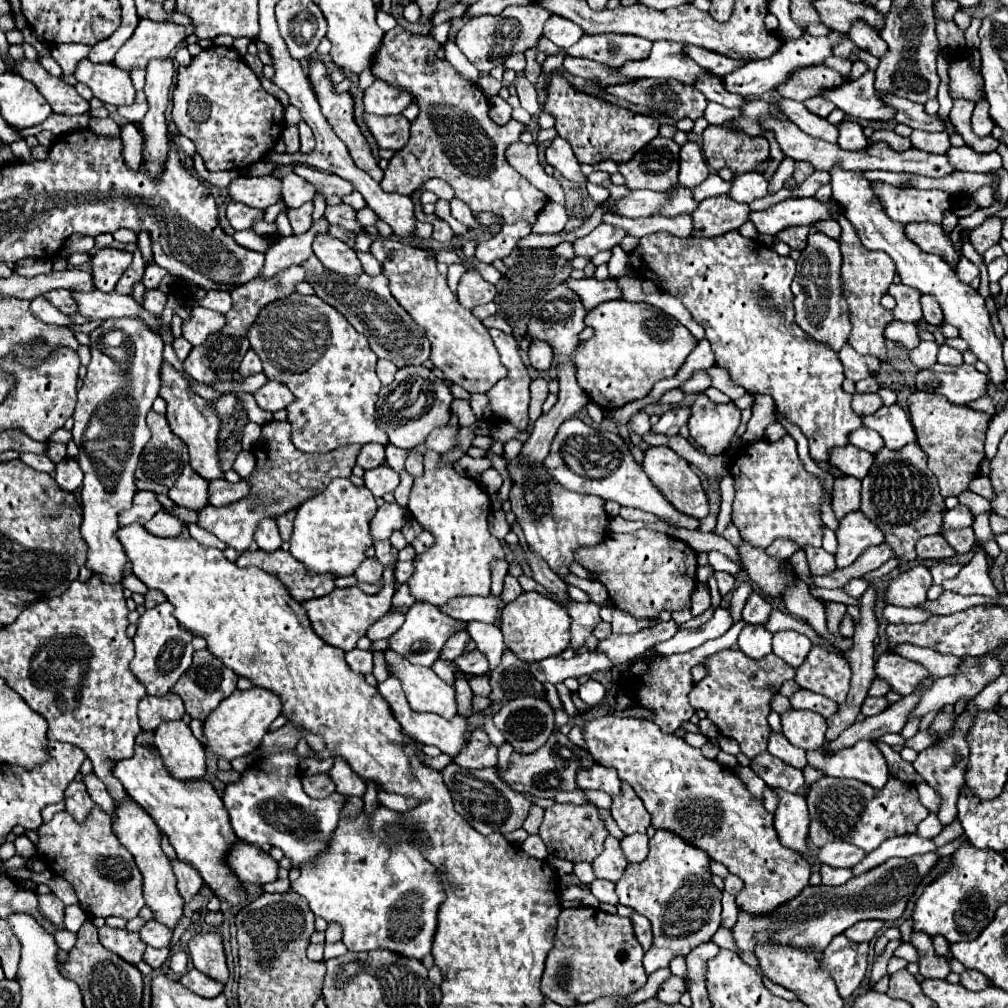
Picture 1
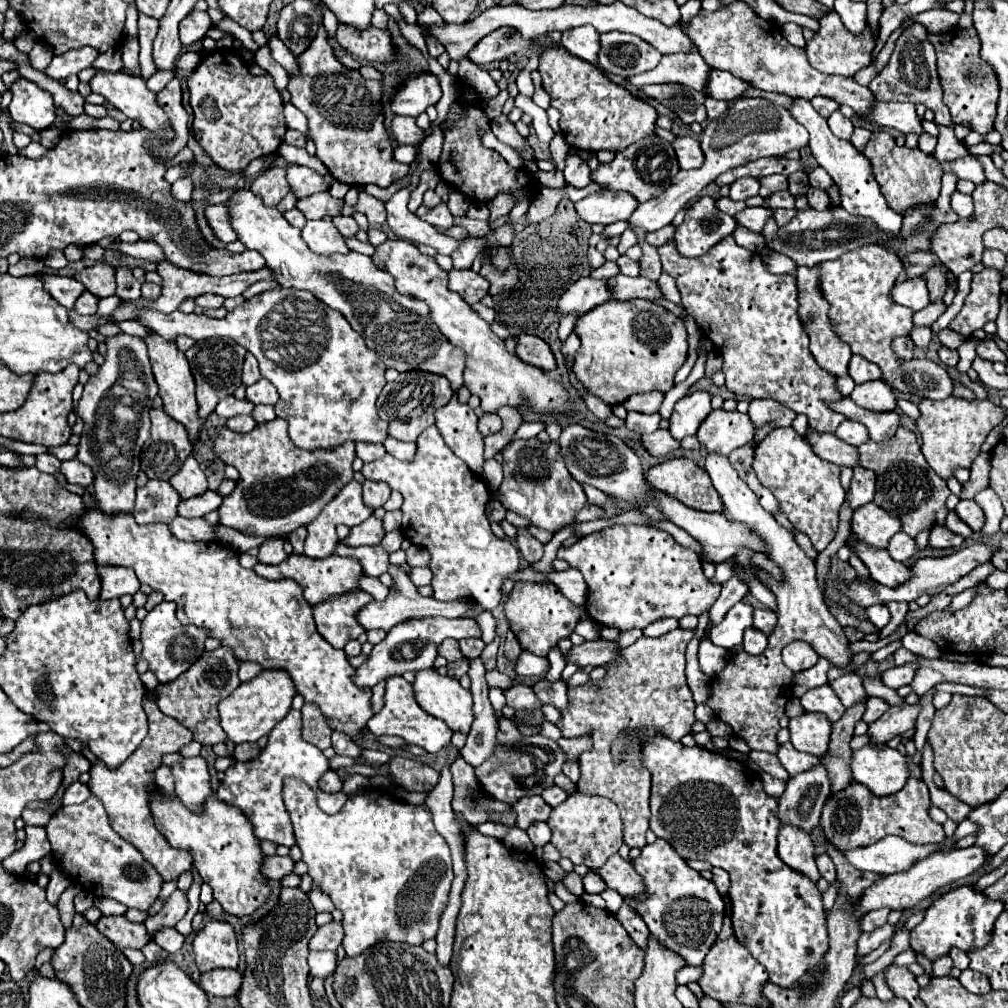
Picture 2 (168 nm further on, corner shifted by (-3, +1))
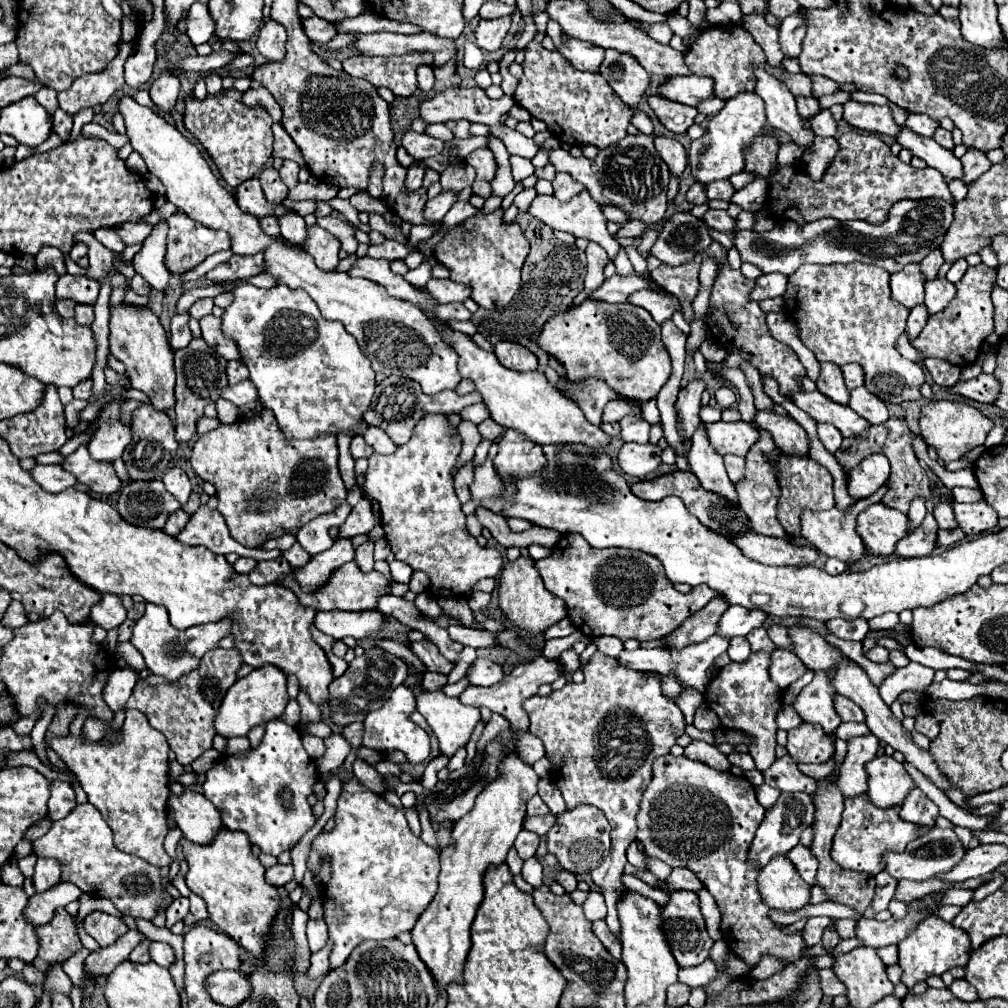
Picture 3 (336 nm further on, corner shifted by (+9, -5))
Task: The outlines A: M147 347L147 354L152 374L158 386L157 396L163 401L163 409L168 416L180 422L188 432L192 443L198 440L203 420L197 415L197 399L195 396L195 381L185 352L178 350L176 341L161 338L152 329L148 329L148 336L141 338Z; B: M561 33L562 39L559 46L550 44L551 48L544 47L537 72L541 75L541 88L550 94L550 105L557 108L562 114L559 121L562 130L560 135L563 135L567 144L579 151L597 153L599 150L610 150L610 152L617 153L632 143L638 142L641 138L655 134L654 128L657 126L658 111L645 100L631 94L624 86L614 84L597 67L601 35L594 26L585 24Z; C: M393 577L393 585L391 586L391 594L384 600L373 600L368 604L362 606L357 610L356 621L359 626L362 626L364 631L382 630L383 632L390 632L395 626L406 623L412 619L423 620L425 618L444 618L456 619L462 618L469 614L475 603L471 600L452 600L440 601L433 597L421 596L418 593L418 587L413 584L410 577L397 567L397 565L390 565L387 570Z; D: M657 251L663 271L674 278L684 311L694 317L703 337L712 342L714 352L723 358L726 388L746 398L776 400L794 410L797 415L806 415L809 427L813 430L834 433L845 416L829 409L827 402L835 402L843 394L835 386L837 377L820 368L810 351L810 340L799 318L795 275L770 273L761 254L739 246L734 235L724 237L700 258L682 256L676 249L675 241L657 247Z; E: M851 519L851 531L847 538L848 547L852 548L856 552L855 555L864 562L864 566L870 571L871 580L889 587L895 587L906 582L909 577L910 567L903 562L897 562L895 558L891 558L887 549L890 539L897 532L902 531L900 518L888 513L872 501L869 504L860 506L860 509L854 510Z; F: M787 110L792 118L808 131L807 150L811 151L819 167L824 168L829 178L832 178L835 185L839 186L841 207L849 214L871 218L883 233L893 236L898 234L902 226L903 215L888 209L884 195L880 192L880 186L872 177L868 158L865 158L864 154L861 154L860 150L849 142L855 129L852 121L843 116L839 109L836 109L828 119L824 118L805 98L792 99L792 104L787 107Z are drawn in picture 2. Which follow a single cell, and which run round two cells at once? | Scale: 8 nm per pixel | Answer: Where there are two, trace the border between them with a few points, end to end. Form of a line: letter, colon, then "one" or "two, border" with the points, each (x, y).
A: one
B: two, border (559, 46), (563, 46), (572, 54), (596, 65)
C: one
D: one
E: two, border (850, 531), (869, 545), (886, 549)
F: two, border (827, 119), (829, 129), (837, 137), (849, 140)

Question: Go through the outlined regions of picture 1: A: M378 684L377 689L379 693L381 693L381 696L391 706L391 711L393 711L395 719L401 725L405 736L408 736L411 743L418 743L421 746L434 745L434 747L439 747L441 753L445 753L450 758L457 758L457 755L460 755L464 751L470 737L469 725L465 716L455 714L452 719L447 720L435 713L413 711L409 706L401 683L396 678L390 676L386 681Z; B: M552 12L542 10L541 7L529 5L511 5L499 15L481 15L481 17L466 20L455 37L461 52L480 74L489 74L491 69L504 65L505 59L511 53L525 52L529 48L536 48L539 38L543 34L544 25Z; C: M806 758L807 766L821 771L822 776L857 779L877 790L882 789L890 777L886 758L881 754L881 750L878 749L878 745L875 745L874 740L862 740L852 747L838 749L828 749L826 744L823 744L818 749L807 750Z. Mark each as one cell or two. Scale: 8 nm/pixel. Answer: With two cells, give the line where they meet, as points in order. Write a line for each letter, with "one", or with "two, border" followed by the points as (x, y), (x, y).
A: one
B: one
C: one

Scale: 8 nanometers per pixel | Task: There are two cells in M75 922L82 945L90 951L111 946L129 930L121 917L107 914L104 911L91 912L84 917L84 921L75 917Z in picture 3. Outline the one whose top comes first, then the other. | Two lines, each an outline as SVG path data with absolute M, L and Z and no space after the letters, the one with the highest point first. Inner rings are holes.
M94 911L85 916L83 928L98 942L99 947L111 946L129 930L121 917L104 911Z
M75 917L75 922L78 926L82 945L90 951L97 951L97 949L99 949L98 942L96 942L92 936L86 933L86 930L83 928L83 921L79 920L78 917Z

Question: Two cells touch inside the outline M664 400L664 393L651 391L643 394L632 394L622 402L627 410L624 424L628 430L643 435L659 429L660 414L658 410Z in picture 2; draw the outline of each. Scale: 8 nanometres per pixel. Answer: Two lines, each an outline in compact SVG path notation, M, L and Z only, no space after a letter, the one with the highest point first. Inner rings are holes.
M651 391L643 392L643 394L632 394L627 401L622 402L623 407L627 412L641 412L643 414L658 413L664 393Z
M627 412L624 424L628 430L643 435L659 429L660 414L643 414L641 412Z

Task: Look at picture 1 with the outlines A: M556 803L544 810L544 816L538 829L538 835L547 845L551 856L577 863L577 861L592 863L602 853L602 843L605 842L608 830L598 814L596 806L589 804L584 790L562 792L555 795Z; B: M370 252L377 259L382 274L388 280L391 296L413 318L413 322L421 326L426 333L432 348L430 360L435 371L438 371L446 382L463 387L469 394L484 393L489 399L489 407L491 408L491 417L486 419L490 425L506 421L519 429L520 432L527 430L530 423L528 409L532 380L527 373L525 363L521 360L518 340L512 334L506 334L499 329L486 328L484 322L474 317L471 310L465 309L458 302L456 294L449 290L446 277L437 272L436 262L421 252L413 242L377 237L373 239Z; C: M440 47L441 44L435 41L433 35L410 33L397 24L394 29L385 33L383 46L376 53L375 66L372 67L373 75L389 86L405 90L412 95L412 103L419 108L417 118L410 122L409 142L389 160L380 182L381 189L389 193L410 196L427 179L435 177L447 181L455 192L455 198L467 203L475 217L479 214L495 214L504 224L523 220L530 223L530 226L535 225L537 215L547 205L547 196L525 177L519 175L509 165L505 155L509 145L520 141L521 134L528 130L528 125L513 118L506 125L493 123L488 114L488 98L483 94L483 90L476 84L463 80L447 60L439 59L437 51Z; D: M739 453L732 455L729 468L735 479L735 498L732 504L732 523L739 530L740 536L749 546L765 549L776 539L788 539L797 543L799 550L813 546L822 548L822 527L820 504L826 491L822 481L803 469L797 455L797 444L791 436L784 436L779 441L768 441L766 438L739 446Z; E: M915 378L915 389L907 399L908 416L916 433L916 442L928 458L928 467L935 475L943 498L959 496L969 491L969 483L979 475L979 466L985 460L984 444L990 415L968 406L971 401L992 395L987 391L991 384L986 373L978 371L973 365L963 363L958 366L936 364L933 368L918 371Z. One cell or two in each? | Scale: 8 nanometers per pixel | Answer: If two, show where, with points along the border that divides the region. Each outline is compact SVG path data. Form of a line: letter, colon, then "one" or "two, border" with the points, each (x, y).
A: two, border (556, 803), (572, 803), (588, 804)
B: two, border (488, 328), (489, 337), (506, 375), (499, 378), (485, 393)
C: one
D: one
E: two, border (915, 389), (934, 391), (943, 395), (952, 403), (967, 405)

